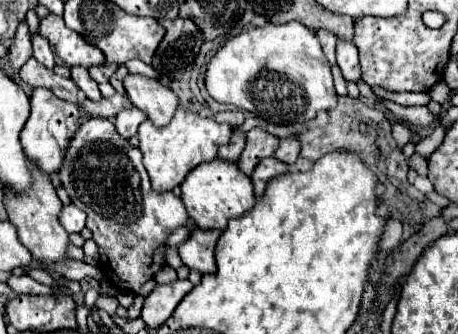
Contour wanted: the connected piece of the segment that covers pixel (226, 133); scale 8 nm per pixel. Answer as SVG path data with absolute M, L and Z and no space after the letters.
M178 107L176 115L166 127L154 127L152 121L144 121L138 129L138 137L140 137L140 151L144 155L144 167L152 181L152 189L158 193L172 191L176 185L184 181L190 169L198 167L204 161L216 159L218 147L228 143L230 135L232 135L230 125L216 123L214 119L200 117L198 113L186 111L182 107Z

